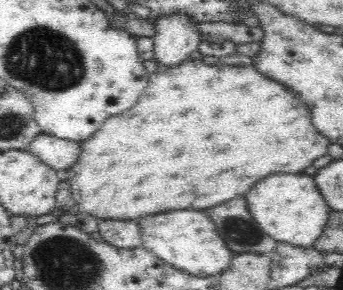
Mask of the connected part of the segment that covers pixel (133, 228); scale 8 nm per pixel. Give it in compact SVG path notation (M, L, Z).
M99 221L97 231L102 242L118 249L132 249L143 244L136 221Z

